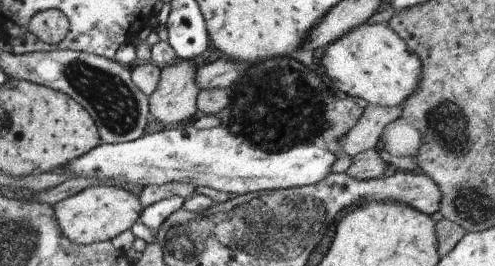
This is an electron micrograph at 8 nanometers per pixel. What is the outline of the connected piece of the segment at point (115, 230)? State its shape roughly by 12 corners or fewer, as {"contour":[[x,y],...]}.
{"contour":[[90,186],[53,207],[78,245],[113,239],[139,221],[139,195]]}

